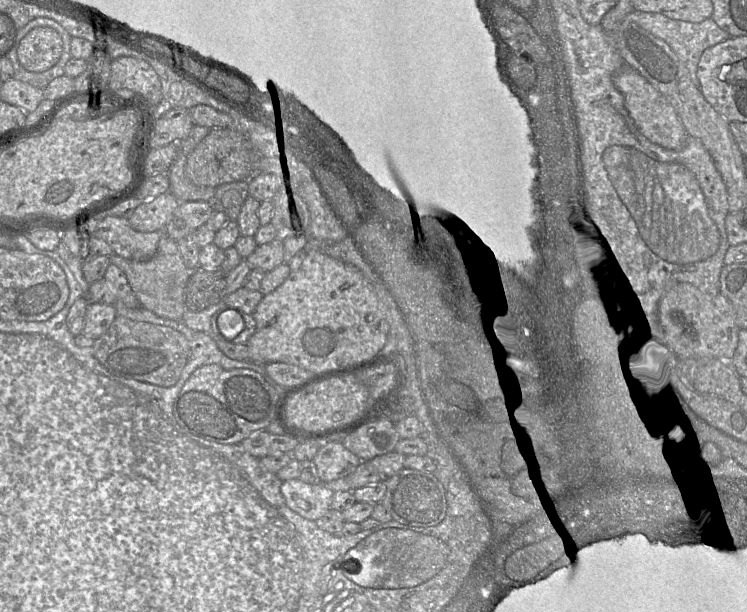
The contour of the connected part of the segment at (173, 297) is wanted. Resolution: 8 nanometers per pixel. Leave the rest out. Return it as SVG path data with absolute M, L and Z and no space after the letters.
M165 230L163 231L163 234L158 243L157 252L149 260L131 260L114 253L109 257L110 263L117 265L121 270L125 272L128 282L142 307L163 317L171 318L173 320L182 320L183 315L187 310L186 287L195 270L189 270L187 268L180 254L178 242L173 239L168 233L166 233Z

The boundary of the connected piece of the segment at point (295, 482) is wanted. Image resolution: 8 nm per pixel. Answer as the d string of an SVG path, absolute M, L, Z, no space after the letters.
M289 479L282 483L281 491L288 506L300 516L317 520L330 510L334 491L323 483L309 484L301 479Z

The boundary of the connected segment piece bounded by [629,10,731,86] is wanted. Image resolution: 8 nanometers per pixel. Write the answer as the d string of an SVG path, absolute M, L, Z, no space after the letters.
M635 10L634 12L629 14L629 20L646 29L656 37L664 40L688 69L691 80L697 86L699 86L699 80L697 78L697 68L703 52L707 48L721 43L731 37L713 20L712 17L702 22L688 22L671 19L659 13L641 12Z

